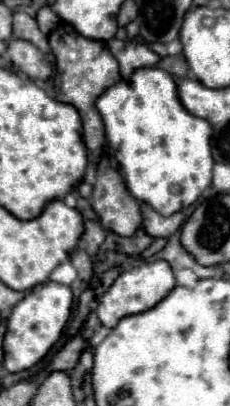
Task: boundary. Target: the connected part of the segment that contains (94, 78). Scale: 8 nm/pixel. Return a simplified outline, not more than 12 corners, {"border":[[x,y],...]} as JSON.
{"border":[[61,22],[49,34],[55,98],[79,110],[91,162],[105,128],[95,100],[119,66],[105,42]]}

